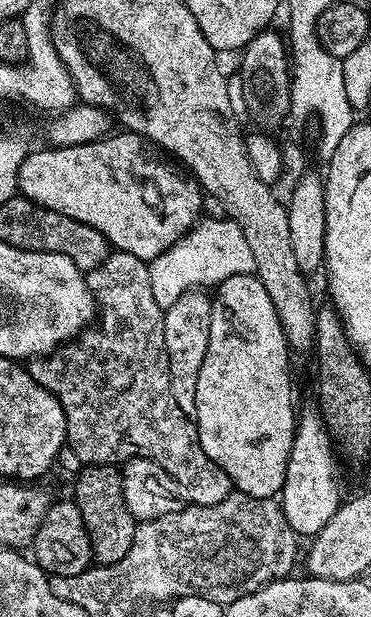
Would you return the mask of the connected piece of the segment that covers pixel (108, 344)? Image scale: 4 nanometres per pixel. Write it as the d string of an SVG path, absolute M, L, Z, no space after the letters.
M113 249L103 266L87 271L86 277L89 288L96 296L98 325L85 330L80 337L65 342L51 354L31 359L26 366L29 376L38 384L42 384L42 388L49 390L58 400L58 404L62 404L62 412L66 416L68 425L67 445L78 454L78 460L93 466L111 466L129 462L132 458L148 458L162 468L166 468L166 472L170 472L170 476L178 483L180 491L184 493L185 499L193 506L218 504L218 500L226 500L226 496L233 493L234 490L230 476L226 476L226 472L222 472L222 468L218 468L218 464L214 464L214 460L210 460L210 456L206 456L206 452L202 452L202 444L196 431L195 421L188 418L186 412L182 412L182 408L178 408L178 404L174 400L174 392L170 392L170 364L166 360L166 340L164 339L164 310L158 304L158 300L154 300L154 292L150 292L148 262L138 256L130 256L130 252Z

